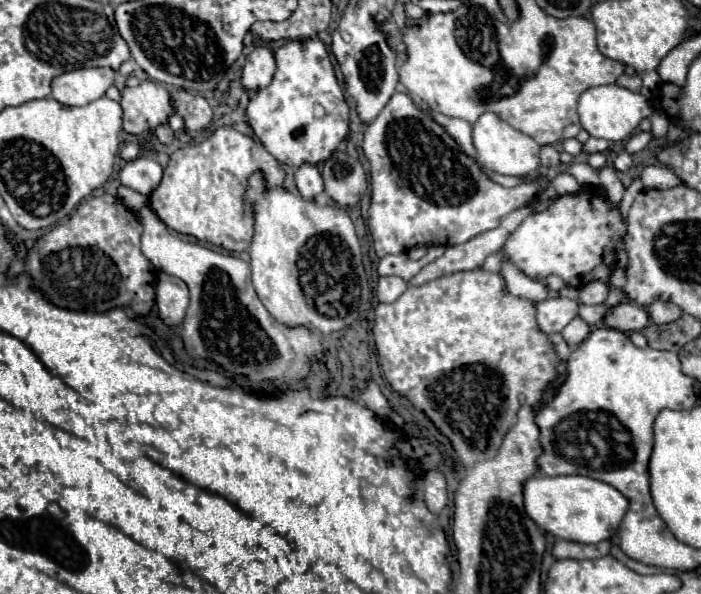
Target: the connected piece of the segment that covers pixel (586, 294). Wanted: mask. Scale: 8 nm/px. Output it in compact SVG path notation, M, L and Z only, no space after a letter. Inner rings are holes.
M590 282L578 290L580 304L602 304L608 296L608 286L602 282Z

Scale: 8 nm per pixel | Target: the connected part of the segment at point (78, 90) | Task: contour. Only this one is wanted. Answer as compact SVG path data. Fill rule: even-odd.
M80 68L52 80L52 98L64 106L86 106L104 96L114 82L110 68Z

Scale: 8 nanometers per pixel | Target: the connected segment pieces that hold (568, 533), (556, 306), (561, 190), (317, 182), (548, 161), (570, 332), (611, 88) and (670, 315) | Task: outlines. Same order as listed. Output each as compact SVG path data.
M534 474L524 482L524 508L540 530L582 544L596 544L616 534L628 510L628 500L610 484L588 476L542 476Z
M548 298L538 302L536 306L536 320L544 334L560 332L578 314L578 302L570 298Z
M560 172L560 174L552 180L552 184L554 184L554 190L556 190L558 196L572 194L572 192L578 192L578 190L580 190L580 184L578 184L570 174L566 174L566 172Z
M304 164L296 170L294 174L294 180L296 180L296 186L298 186L298 192L302 194L302 198L316 198L320 192L324 192L324 182L322 182L322 176L318 172L316 166L312 164Z
M542 146L540 148L540 164L542 166L560 166L558 150L554 146Z
M576 316L576 318L562 330L562 336L564 336L564 340L568 342L570 348L576 348L588 334L590 334L590 326L588 326L580 316Z
M608 84L608 86L596 86L588 88L580 100L578 100L578 116L582 128L594 136L594 138L604 138L608 142L620 142L626 140L640 124L640 120L652 116L652 106L650 102L636 92L630 92L618 84Z
M656 300L648 306L648 314L652 318L652 322L656 324L664 324L664 322L674 322L676 318L680 318L682 310L672 304L672 302L664 302L664 300Z

